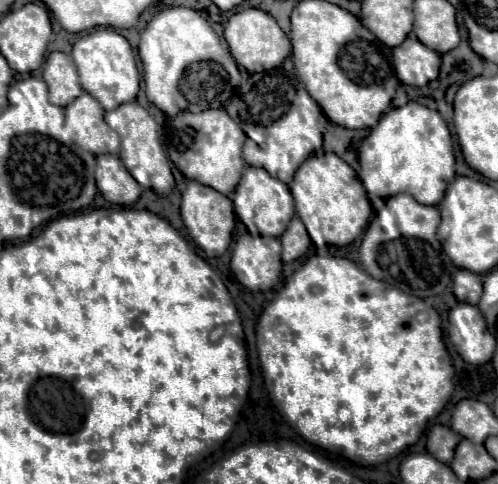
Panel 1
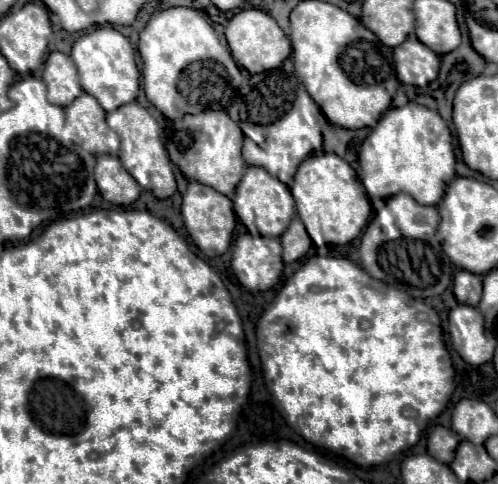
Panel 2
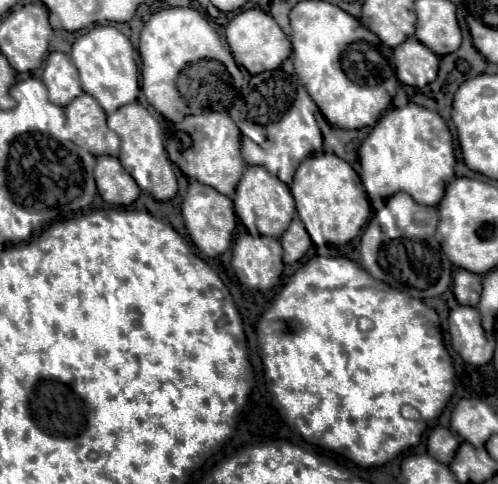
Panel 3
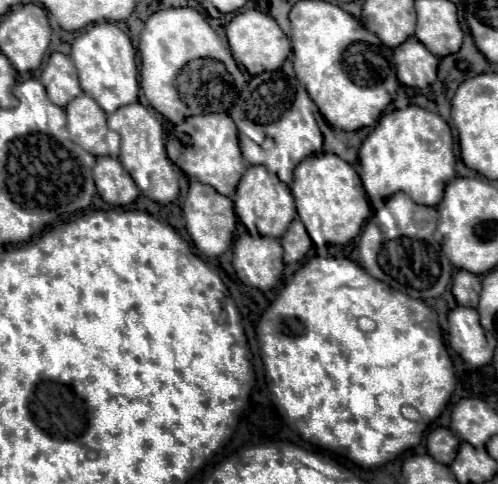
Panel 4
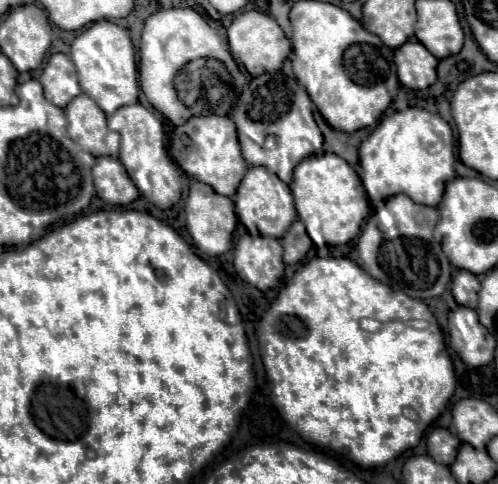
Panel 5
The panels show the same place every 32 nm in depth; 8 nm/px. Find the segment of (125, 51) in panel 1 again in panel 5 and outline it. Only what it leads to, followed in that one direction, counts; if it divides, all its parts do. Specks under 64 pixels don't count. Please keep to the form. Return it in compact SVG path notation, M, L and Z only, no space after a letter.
M110 20L94 22L82 34L78 34L72 42L70 58L76 64L80 88L86 96L96 100L96 104L106 112L106 116L114 114L118 108L138 102L138 68L136 54L126 30L116 26Z

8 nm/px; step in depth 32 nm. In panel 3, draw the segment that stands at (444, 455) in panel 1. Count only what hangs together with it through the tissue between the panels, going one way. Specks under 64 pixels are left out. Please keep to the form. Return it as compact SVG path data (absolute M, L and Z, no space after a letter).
M436 426L428 436L428 454L440 460L442 464L450 464L458 444L460 444L460 438L452 430L444 426Z

